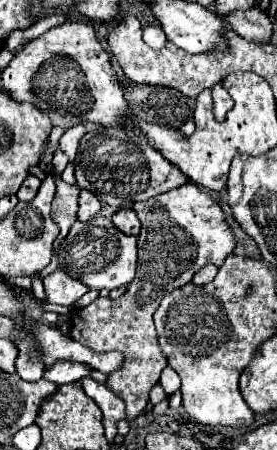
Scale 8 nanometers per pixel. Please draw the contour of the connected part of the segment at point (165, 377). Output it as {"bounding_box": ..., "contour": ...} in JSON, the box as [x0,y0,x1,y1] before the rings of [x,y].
{"bounding_box":[159,367,179,395],"contour":[[[165,367],[161,373],[161,379],[159,379],[159,385],[163,387],[163,391],[167,395],[173,395],[179,389],[179,375],[171,367]]]}

